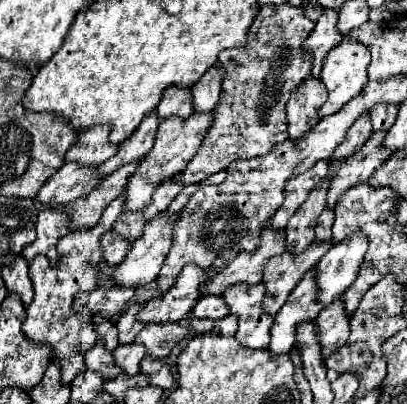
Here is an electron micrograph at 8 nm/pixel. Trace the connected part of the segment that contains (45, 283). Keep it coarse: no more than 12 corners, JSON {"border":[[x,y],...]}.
{"border":[[79,254],[29,266],[35,296],[23,334],[51,346],[63,384],[85,368],[91,324],[71,310],[97,288]]}

